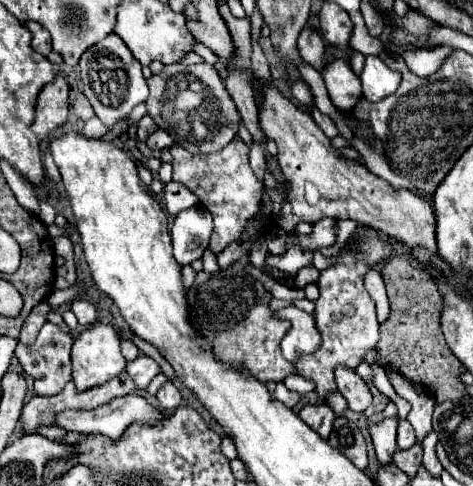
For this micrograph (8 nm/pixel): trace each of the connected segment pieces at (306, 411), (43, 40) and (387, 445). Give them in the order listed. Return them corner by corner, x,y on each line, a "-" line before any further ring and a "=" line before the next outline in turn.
307,404
301,408
299,412
301,420
305,424
309,424
321,438
329,438
329,432
333,428
333,420
335,420
335,414
333,410
327,406
327,404
=
25,22
25,28
31,32
33,40
31,40
31,48
43,56
47,56
51,52
51,38
49,38
49,32
37,24
37,22
=
393,416
393,418
385,418
377,424
371,424
369,426
369,434
373,438
373,446
375,446
375,452
377,452
377,458
381,464
389,464
391,458
393,458
393,452
397,450
397,422
399,418

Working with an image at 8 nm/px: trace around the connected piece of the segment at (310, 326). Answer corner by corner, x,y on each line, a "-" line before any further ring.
295,306
277,310
275,314
279,318
283,318
283,320
291,322
289,332
285,334
285,338
281,342
283,356
289,362
297,362
303,354
317,352
317,348
321,346
321,334
319,334
319,330
317,330
315,320
313,320
311,314
299,310

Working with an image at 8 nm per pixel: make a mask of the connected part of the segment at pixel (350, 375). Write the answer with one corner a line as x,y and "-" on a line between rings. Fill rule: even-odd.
337,366
335,370
335,382
339,392
345,396
349,410
353,412
363,412
371,404
371,390
369,386
357,376
355,370
347,366

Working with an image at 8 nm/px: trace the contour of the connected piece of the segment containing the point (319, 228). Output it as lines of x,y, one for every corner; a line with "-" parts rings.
321,218
319,222
315,222
311,236
297,236
293,238
293,242
307,250
321,250
325,246
333,246
337,240
335,226
337,222
333,218

